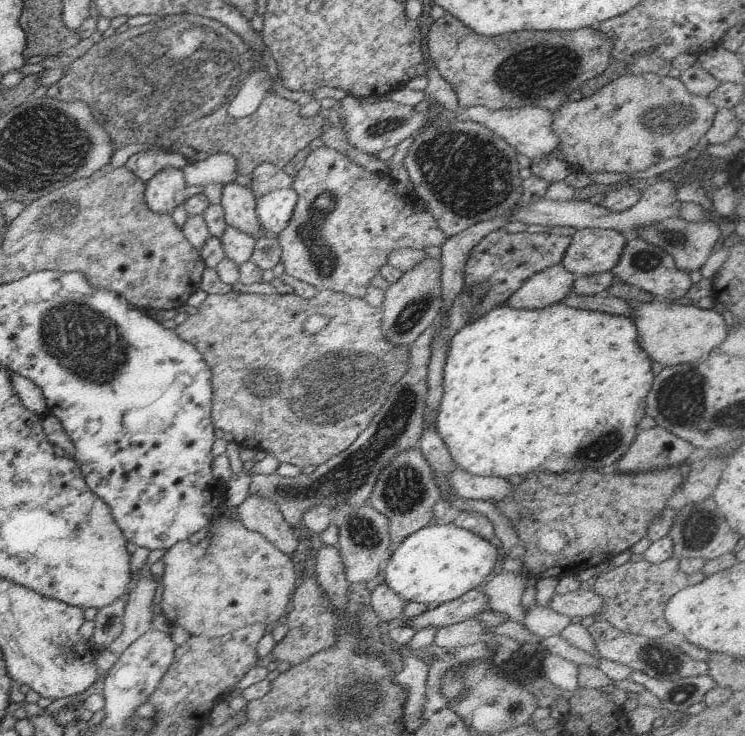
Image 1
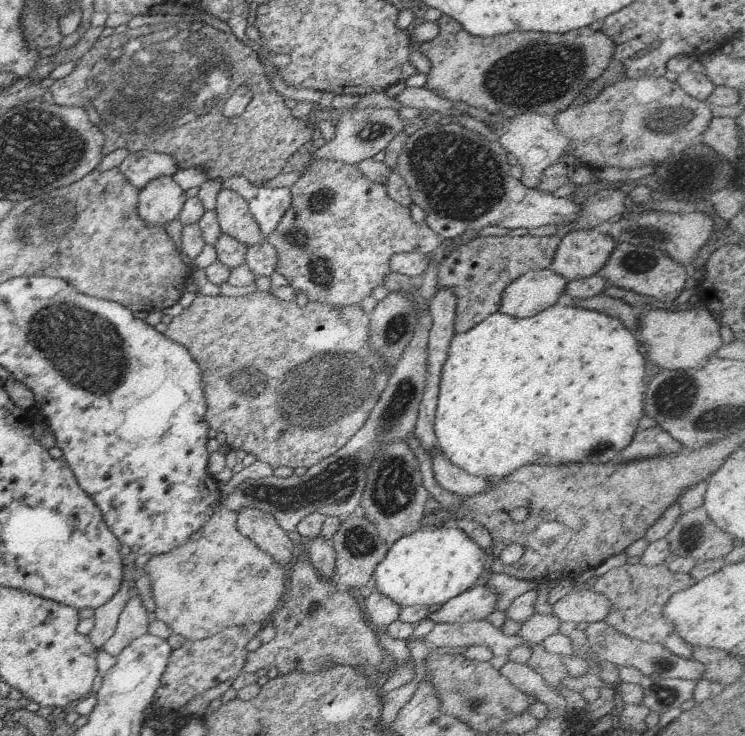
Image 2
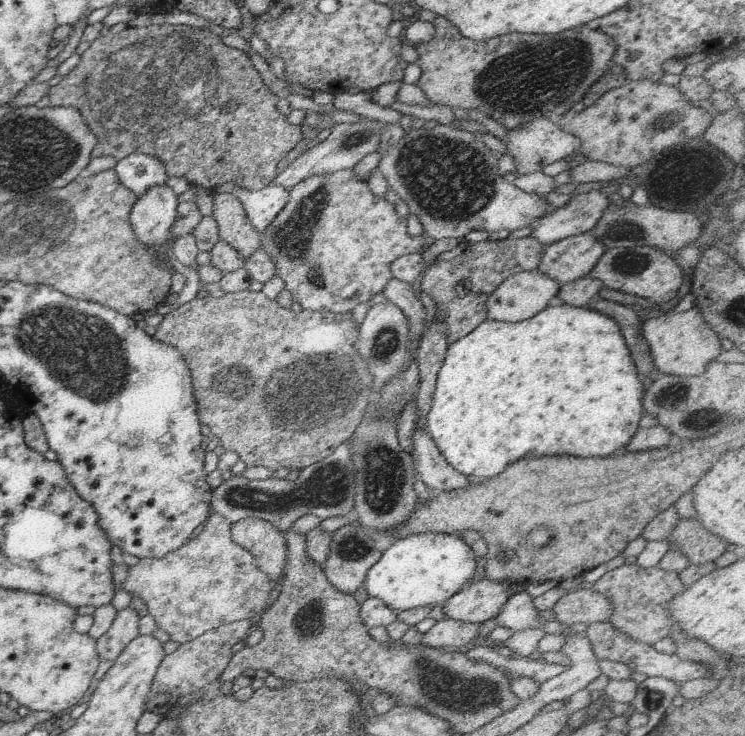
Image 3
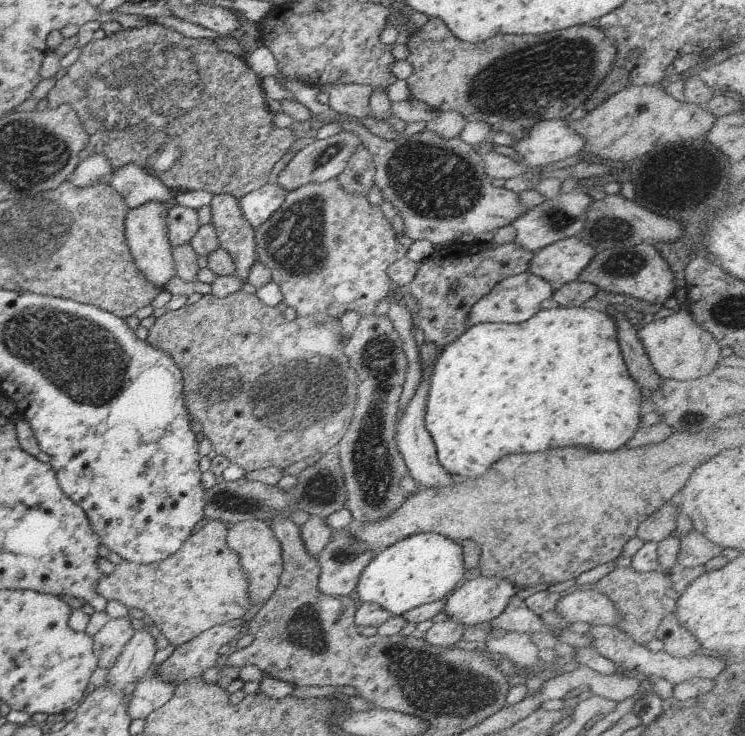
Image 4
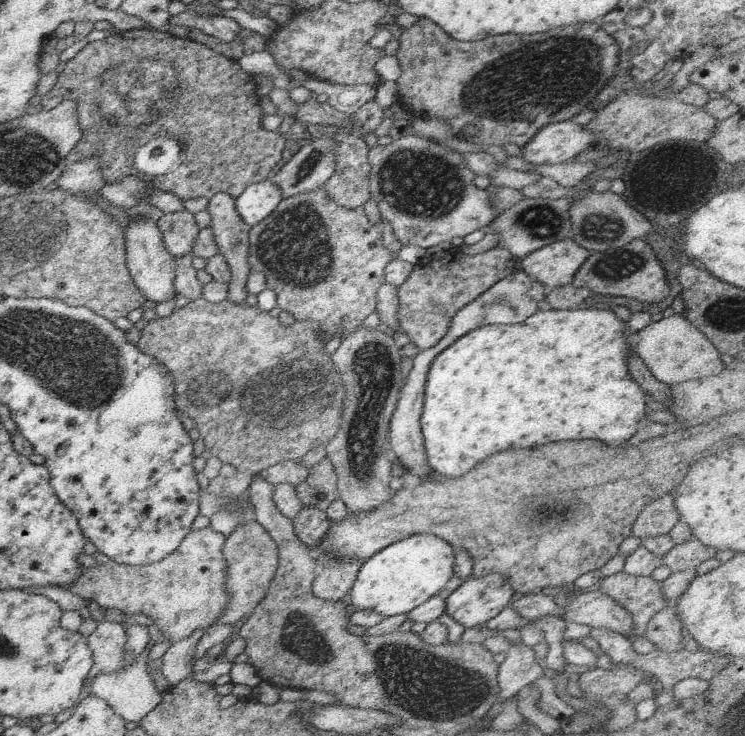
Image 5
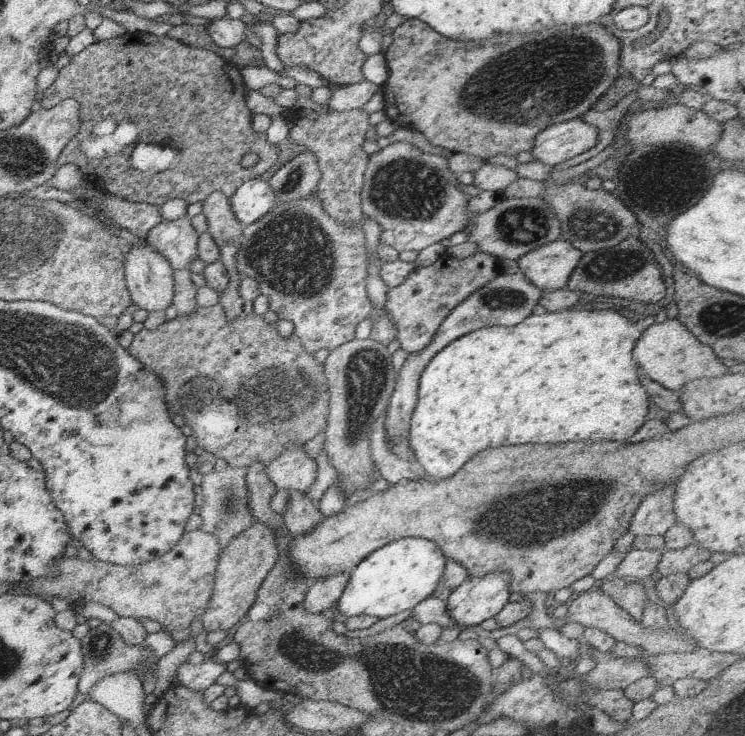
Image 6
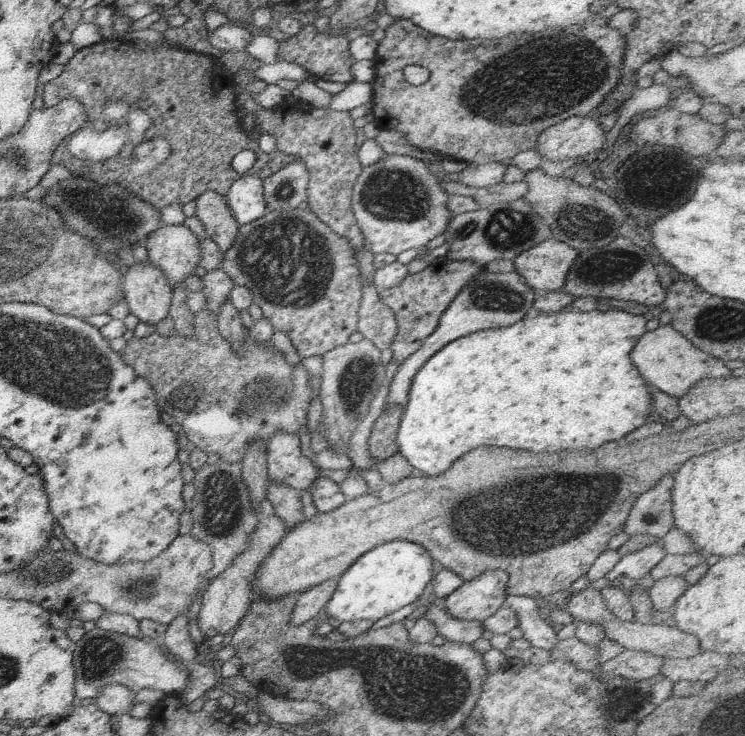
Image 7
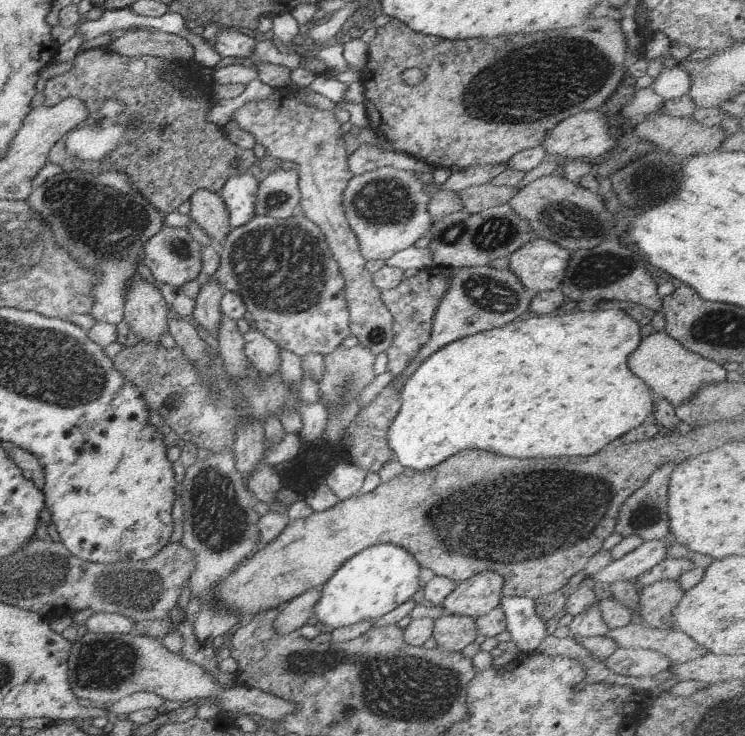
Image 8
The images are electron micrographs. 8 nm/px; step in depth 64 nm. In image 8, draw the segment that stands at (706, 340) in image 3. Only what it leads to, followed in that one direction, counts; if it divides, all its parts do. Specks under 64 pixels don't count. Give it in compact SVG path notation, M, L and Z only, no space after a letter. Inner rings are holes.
M665 329L654 331L643 338L638 348L628 358L630 370L642 378L642 380L659 394L660 398L670 400L672 404L680 404L687 401L700 387L709 383L710 380L724 380L726 369L715 360L707 359L700 353L691 351L674 337L671 337Z

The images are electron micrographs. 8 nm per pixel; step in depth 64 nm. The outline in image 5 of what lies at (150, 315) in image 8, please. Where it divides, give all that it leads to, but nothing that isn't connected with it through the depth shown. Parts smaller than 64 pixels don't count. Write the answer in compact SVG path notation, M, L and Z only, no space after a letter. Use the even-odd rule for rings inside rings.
M140 215L133 221L128 221L125 230L125 245L127 265L133 278L133 283L147 296L147 300L166 302L175 295L174 276L177 269L175 256L167 250L158 223Z

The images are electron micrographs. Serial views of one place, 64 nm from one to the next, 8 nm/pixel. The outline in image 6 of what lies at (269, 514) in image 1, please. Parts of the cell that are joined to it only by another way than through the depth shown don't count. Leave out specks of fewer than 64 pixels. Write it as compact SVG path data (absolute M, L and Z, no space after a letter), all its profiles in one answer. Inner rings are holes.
M254 520L242 534L234 536L232 542L221 550L219 564L214 576L212 596L208 598L208 610L202 614L202 624L206 633L214 630L227 631L240 623L252 608L262 582L279 559L278 534L272 526Z

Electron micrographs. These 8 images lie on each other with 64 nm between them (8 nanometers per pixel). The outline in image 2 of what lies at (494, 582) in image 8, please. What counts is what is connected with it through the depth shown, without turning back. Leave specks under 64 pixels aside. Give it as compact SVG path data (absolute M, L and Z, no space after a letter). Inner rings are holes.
M474 585L455 596L440 608L430 613L426 619L436 623L467 623L484 620L494 610L498 595L488 586Z

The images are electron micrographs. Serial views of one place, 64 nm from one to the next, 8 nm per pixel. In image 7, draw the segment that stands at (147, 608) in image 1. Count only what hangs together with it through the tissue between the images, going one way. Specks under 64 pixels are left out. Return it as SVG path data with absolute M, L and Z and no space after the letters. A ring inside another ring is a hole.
M94 628L82 636L75 636L74 678L75 694L78 702L83 699L96 700L98 692L106 684L124 684L132 692L138 693L144 688L157 689L166 696L181 698L186 692L190 672L182 668L182 662L169 660L162 654L156 639L144 636L134 638L116 632Z

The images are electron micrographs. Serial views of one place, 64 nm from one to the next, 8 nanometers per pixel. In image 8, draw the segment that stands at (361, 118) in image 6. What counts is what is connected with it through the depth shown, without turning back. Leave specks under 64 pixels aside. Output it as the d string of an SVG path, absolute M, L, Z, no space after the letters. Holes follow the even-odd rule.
M292 94L278 103L273 101L273 97L265 102L242 106L231 121L236 120L241 128L253 134L257 143L267 148L266 154L284 158L300 166L301 201L298 211L322 229L334 258L339 262L341 273L347 280L345 297L349 302L351 335L356 332L358 343L370 348L374 354L386 352L394 338L392 313L378 296L380 292L374 286L370 272L364 268L366 259L360 252L357 236L350 226L345 208L341 205L347 184L354 176L348 169L351 150L340 129L342 124L338 123L335 110L318 109L311 100L306 104Z

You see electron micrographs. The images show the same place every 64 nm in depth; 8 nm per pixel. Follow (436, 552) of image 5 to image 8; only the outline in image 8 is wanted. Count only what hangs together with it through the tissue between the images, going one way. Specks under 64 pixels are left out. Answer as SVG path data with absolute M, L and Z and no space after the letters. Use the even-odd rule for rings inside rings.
M374 545L348 559L321 588L321 599L315 609L318 626L330 631L360 621L375 622L384 614L404 604L420 588L421 564L402 545Z

